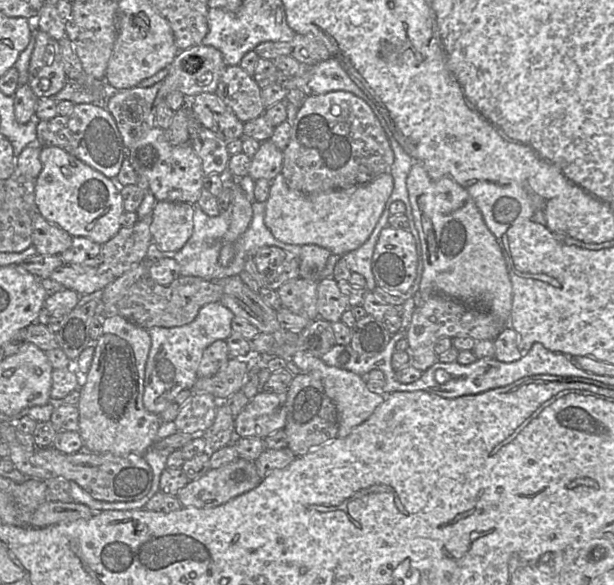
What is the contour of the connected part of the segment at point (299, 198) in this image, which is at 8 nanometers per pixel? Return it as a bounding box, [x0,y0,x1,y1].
[264,173,394,256]

